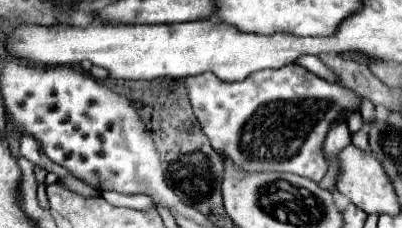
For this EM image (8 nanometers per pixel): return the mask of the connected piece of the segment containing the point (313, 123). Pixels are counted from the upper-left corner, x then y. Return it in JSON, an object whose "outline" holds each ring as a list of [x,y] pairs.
{"outline":[[[287,64],[279,70],[261,70],[241,82],[223,82],[215,74],[199,74],[183,80],[193,112],[201,124],[201,130],[211,140],[211,146],[235,162],[245,172],[293,172],[319,182],[327,174],[323,158],[323,142],[331,126],[345,122],[347,116],[361,106],[361,98],[349,88],[319,78],[299,64]]]}

